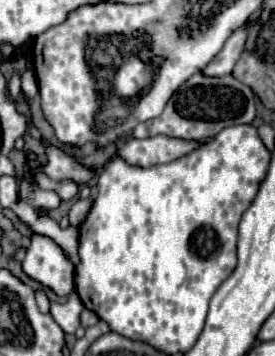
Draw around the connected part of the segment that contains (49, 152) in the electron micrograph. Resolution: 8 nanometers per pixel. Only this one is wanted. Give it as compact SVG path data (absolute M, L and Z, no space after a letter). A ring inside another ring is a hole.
M46 144L44 152L46 152L46 164L40 164L38 168L50 180L72 180L78 186L84 186L96 176L92 168L80 164L74 154L68 154L58 146Z

